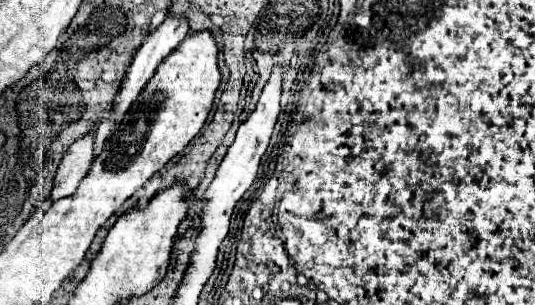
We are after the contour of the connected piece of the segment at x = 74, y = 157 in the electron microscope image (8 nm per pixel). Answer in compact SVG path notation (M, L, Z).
M83 136L69 148L69 152L61 160L59 170L55 174L53 194L51 194L53 202L65 196L71 196L77 190L79 182L89 172L93 158L95 158L93 156L93 136Z

